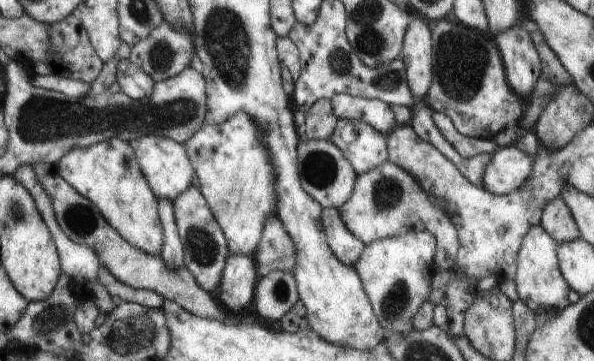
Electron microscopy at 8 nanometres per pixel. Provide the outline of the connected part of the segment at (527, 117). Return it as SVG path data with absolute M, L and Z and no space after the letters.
M536 29L530 31L530 39L540 55L540 63L542 63L542 77L538 79L538 83L534 85L534 91L528 95L530 103L524 111L522 123L526 129L532 131L532 125L540 119L540 115L546 109L546 103L564 87L572 87L574 85L574 77L570 77L570 73L566 71L566 67L562 65L562 61L556 57L556 53L546 45L542 33L538 33Z

